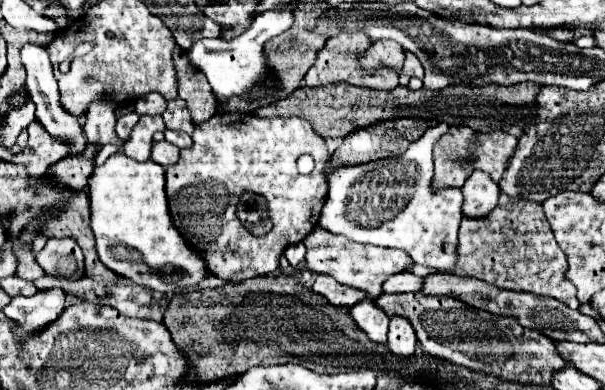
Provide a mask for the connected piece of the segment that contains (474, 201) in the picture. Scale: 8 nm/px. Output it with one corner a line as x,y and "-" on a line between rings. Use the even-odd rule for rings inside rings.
476,170
464,182
462,194
464,194
464,208
462,208
464,216
486,216
488,212
494,210
500,190
498,184
490,180
486,172

